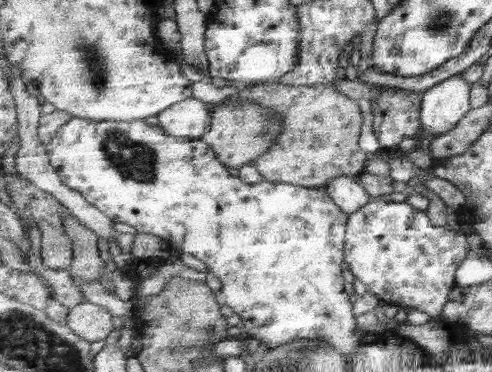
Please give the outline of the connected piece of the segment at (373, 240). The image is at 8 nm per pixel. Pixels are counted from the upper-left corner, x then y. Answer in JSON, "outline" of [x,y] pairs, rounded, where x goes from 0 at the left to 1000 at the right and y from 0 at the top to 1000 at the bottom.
{"outline":[[[762,535],[730,570],[711,578],[703,699],[720,742],[774,806],[791,820],[846,828],[872,844],[876,860],[884,860],[900,855],[900,836],[913,817],[919,785],[931,774],[931,726],[959,677],[949,634],[957,624],[961,613],[953,602],[937,602],[937,613],[929,618],[896,610],[880,597],[870,567],[843,559],[827,538],[801,543]]]}

